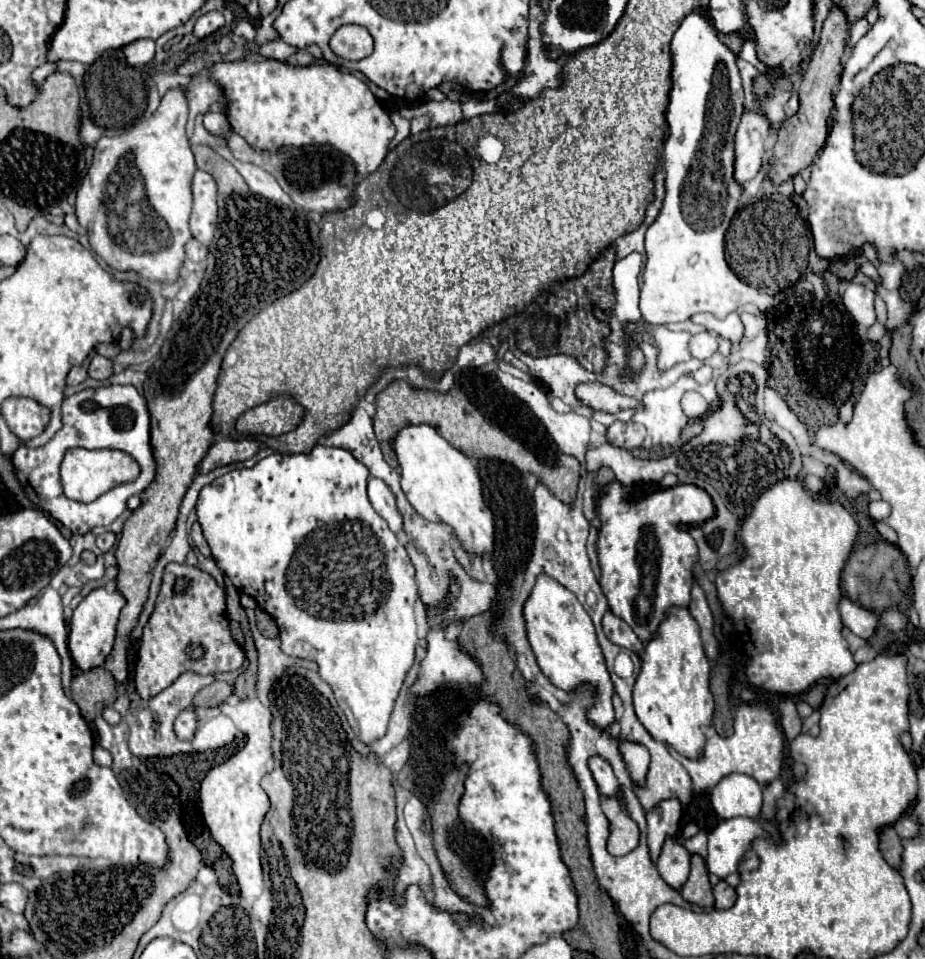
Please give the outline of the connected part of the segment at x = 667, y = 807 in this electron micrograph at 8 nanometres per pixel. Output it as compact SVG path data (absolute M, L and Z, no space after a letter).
M678 798L662 800L660 804L656 804L656 808L652 808L652 812L646 814L646 818L648 818L648 846L650 846L650 854L652 854L654 862L660 854L664 838L674 836L678 832L680 816L682 816L682 804Z

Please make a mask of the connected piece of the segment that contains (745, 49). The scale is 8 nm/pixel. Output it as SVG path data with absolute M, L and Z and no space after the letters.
M744 40L744 42L742 42L742 48L740 48L738 56L740 56L740 58L744 58L744 60L748 60L750 64L754 64L758 70L766 72L766 66L764 66L764 64L758 60L758 56L756 56L756 50L754 50L754 44L752 44L750 40Z

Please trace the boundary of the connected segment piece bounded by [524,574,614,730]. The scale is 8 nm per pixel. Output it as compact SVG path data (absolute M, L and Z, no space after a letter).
M542 574L536 580L536 586L530 598L524 604L524 618L528 628L528 640L536 654L538 666L550 678L550 682L562 690L572 690L576 684L590 682L598 692L596 706L588 712L588 720L600 726L602 730L614 722L614 708L612 708L612 682L610 674L604 666L604 658L600 646L596 642L594 626L578 598L558 584L554 578Z

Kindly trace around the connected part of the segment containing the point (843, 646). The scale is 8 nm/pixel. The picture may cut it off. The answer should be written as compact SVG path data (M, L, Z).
M782 480L770 486L754 502L752 512L744 518L740 528L740 540L748 552L736 566L716 576L718 598L724 612L738 622L736 626L746 628L752 652L744 666L746 680L750 686L760 688L768 694L800 694L822 678L846 676L854 672L856 662L848 650L848 642L842 636L842 620L838 614L840 572L852 550L858 526L848 510L840 504L820 502L804 490L798 480Z

